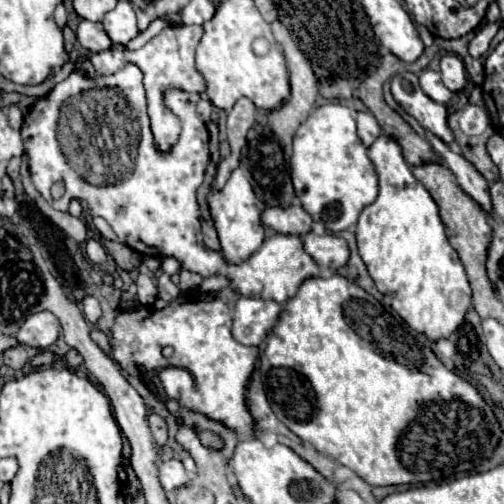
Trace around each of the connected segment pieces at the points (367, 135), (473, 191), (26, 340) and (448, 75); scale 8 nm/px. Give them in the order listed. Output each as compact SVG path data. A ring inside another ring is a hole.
M359 111L355 119L357 119L357 135L363 141L363 145L369 147L381 135L381 129L379 129L373 113L369 113L369 111Z
M427 131L427 141L435 149L435 153L443 157L443 161L447 163L447 167L453 171L453 175L457 177L459 187L469 197L473 197L481 205L481 209L485 213L491 213L491 195L489 195L489 183L485 181L485 177L463 155L453 153L447 143L443 143L439 137L435 137L429 131Z
M41 311L27 317L27 321L21 325L17 333L17 341L35 349L45 349L57 341L59 329L59 319L49 311Z
M457 55L441 57L441 77L447 89L451 89L453 93L459 93L467 81L463 61Z

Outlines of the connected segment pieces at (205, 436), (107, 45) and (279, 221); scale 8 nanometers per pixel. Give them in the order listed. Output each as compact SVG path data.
M193 427L193 431L195 431L195 435L197 435L197 439L201 441L203 447L207 447L207 449L223 449L223 439L219 435L215 435L211 431L199 431L197 427Z
M81 21L75 33L77 33L77 43L87 51L105 51L115 47L115 43L107 37L101 23Z
M291 205L287 209L265 209L261 221L263 225L269 225L283 235L297 235L297 237L307 235L313 225L309 213L299 205Z

